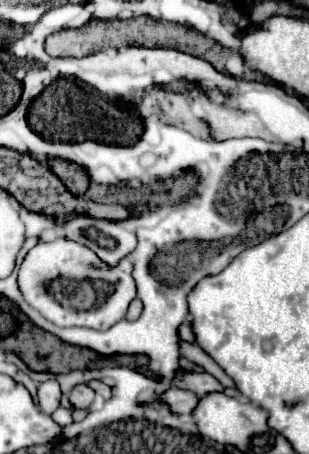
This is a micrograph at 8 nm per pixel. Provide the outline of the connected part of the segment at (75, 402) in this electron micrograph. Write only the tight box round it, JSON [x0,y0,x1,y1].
[70,384,94,408]

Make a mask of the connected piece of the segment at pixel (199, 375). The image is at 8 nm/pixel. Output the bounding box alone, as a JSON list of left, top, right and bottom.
[172,370,224,394]

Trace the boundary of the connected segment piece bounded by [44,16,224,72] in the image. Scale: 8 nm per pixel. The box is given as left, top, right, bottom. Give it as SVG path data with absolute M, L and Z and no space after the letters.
M148 16L132 18L128 22L92 20L92 22L88 22L88 26L68 28L68 30L60 30L60 32L50 34L44 42L44 48L50 56L88 56L88 54L102 50L102 48L108 48L108 46L120 48L126 44L148 46L148 48L176 48L180 52L204 58L210 64L214 64L214 68L218 72L224 72L224 50L212 50L212 42L204 34L200 34L198 30L194 30L190 26L180 26L176 22L164 22L164 20L152 20Z

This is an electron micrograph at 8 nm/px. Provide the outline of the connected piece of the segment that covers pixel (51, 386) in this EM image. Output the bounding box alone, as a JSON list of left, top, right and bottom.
[38,380,62,414]

